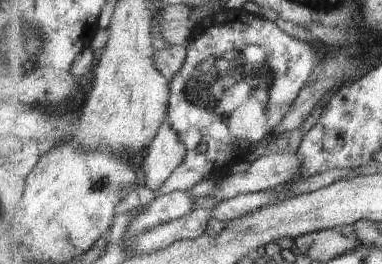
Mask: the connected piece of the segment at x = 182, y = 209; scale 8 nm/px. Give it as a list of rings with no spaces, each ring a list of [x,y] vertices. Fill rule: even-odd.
[[[183,190],[168,194],[161,193],[148,205],[133,210],[136,216],[128,226],[124,237],[126,239],[135,237],[137,234],[190,214],[195,209],[193,207],[194,198],[196,197]],[[138,211],[140,212],[137,214]]]

